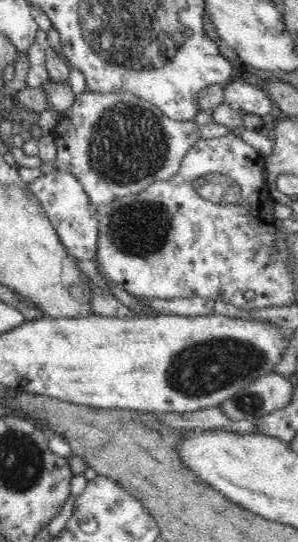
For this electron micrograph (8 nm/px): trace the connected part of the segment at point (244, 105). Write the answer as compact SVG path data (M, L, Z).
M228 82L224 89L224 102L232 109L244 114L257 114L260 117L277 110L273 103L274 97L267 92L261 92L259 88L245 84L245 82Z

